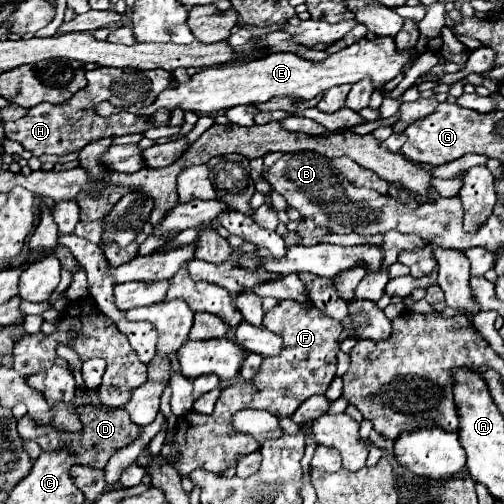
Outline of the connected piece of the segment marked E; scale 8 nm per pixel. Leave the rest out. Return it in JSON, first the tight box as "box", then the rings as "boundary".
{"box":[94,37,412,115],"boundary":[[[376,37],[376,39],[360,39],[348,47],[344,47],[338,53],[328,55],[322,61],[310,61],[294,53],[270,53],[262,59],[248,61],[248,63],[228,63],[222,67],[210,67],[202,69],[186,83],[178,83],[176,87],[164,89],[156,101],[148,107],[116,107],[108,101],[98,103],[94,107],[96,115],[114,115],[120,111],[136,111],[136,115],[152,115],[158,109],[184,109],[184,111],[194,111],[202,115],[214,115],[218,111],[224,111],[234,105],[254,105],[254,103],[264,103],[272,97],[300,97],[300,99],[314,99],[318,93],[342,85],[342,83],[356,83],[364,77],[372,77],[374,87],[384,85],[386,81],[394,79],[404,65],[410,63],[412,51],[398,53],[394,39],[392,37]]]}

